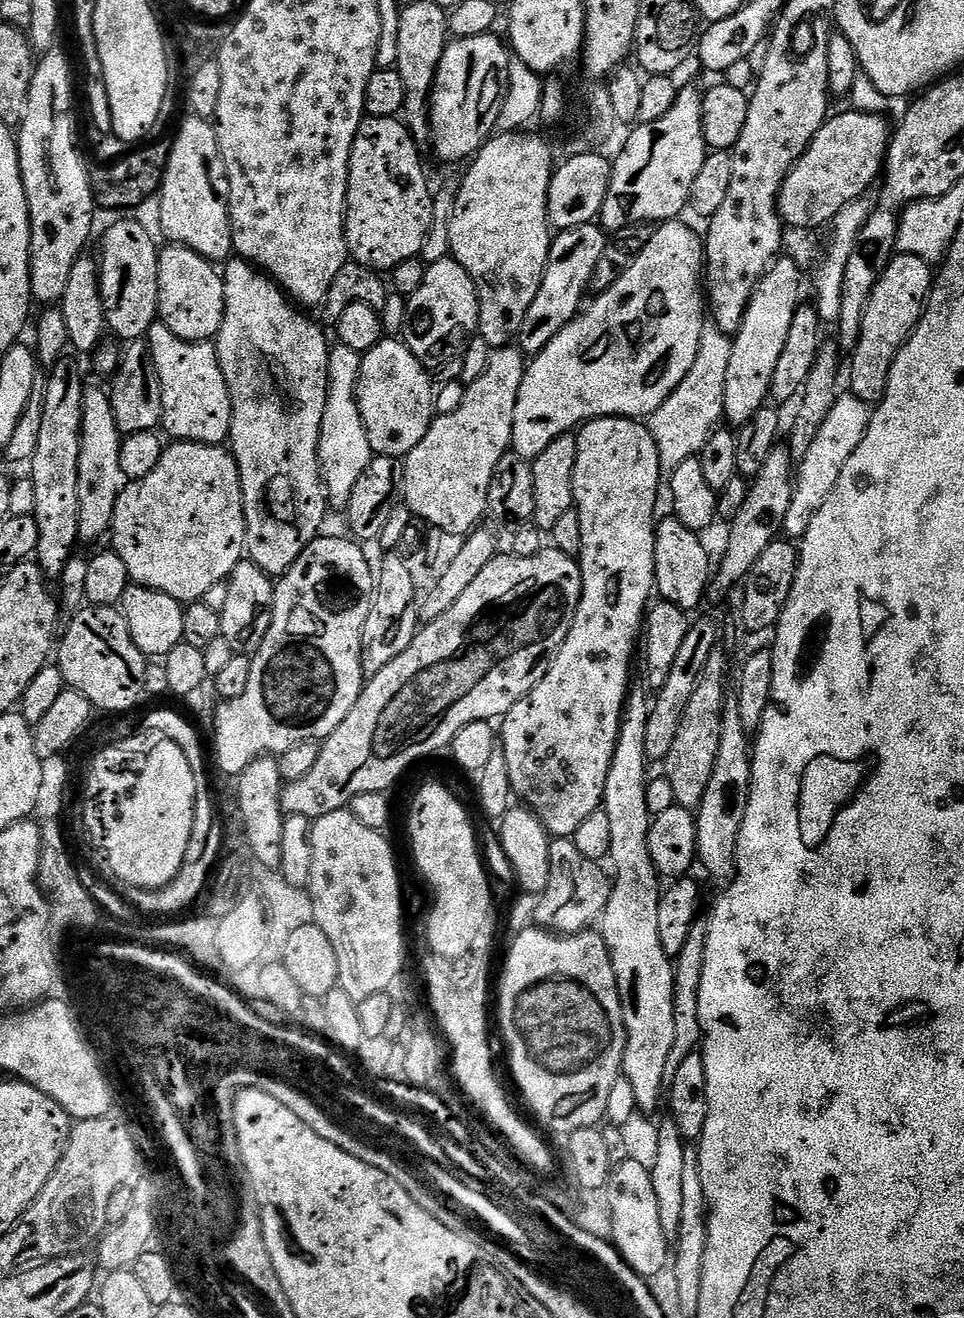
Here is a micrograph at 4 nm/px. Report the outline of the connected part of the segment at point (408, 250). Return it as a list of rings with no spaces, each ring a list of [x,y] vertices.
[[[368,116],[361,122],[348,163],[348,208],[344,212],[344,237],[348,243],[349,257],[355,263],[373,270],[391,270],[402,262],[419,257],[431,226],[433,204],[419,147],[421,145],[409,132],[403,119]]]

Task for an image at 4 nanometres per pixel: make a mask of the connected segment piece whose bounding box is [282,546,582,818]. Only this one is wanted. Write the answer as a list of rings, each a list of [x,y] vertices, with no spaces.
[[[541,547],[534,556],[497,554],[486,570],[466,586],[462,598],[458,598],[446,614],[427,621],[424,629],[413,635],[408,648],[365,683],[358,702],[354,702],[354,710],[350,710],[342,726],[323,741],[314,768],[283,789],[285,813],[309,818],[325,816],[347,809],[358,794],[388,792],[415,760],[432,756],[439,748],[447,749],[462,726],[507,716],[540,681],[546,671],[545,665],[568,637],[581,594],[579,563],[556,548]]]

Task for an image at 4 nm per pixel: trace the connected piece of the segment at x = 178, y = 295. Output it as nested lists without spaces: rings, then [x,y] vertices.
[[[169,243],[159,249],[159,319],[183,340],[212,340],[224,317],[224,278],[217,265],[181,244]]]

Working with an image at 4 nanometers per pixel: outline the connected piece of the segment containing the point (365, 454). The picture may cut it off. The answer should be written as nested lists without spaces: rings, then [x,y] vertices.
[[[337,343],[331,349],[328,361],[328,397],[320,427],[320,474],[324,477],[324,491],[327,492],[329,505],[333,509],[347,509],[350,494],[374,455],[356,405],[360,357],[361,353]]]

